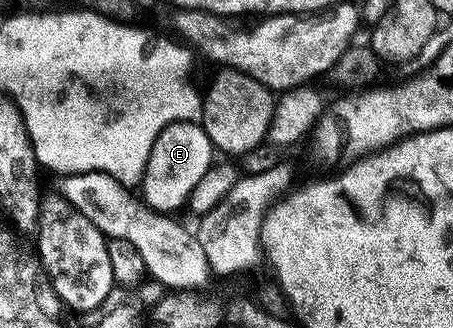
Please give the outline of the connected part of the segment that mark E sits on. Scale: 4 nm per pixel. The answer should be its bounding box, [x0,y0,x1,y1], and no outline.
[140,120,216,213]

